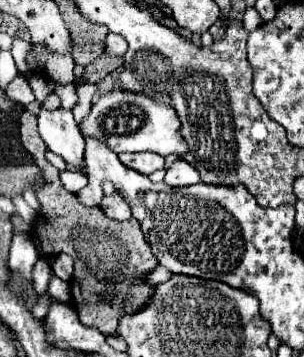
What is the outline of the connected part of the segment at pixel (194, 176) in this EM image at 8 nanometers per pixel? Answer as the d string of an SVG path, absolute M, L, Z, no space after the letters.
M177 159L165 175L165 183L171 187L185 187L185 185L193 185L199 183L199 173L183 159Z

